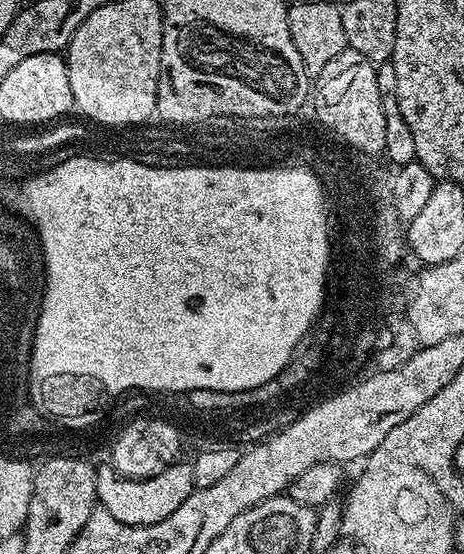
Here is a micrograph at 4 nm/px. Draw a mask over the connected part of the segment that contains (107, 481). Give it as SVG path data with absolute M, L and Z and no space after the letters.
M186 461L167 467L159 475L152 478L122 477L111 468L99 468L95 471L95 497L98 505L109 512L117 520L130 526L151 526L155 522L165 520L195 489L191 467Z

